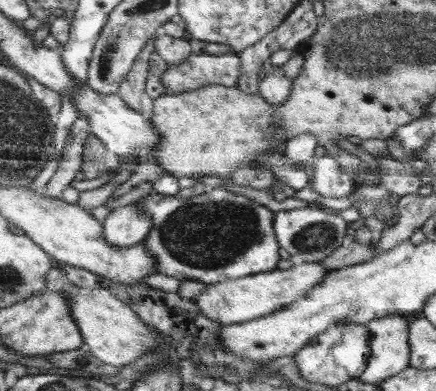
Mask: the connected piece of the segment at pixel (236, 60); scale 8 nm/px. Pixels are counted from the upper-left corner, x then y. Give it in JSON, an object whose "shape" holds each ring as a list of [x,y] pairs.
{"shape":[[[236,52],[190,55],[184,62],[168,66],[160,76],[166,94],[196,91],[211,84],[235,87],[242,75],[242,60]]]}

